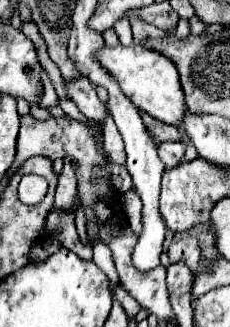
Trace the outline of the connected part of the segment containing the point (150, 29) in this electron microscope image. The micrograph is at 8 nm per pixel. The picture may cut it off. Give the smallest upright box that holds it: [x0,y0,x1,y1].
[129,18,165,42]

